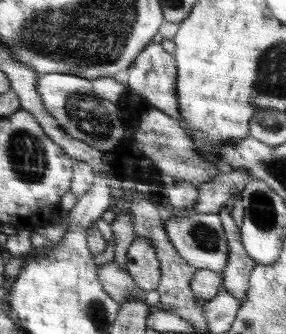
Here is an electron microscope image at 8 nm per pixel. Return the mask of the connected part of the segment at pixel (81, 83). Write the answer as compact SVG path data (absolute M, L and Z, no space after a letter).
M48 73L37 76L37 92L40 94L45 110L73 138L88 144L91 148L104 154L104 156L105 153L113 151L113 148L119 148L117 144L123 140L125 130L121 128L121 122L119 122L117 104L111 103L106 98L98 95L93 82L89 82L85 78L79 78L77 75L73 76L73 74Z

